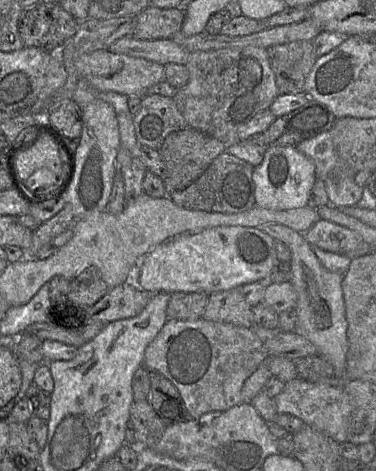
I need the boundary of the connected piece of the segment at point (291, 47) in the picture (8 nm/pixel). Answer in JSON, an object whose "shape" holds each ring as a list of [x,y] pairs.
{"shape":[[[296,41],[267,49],[279,95],[304,92],[308,74],[317,61],[312,41]]]}

